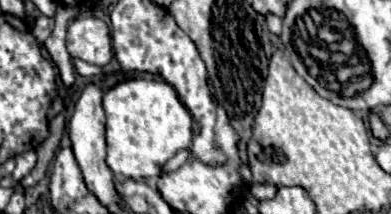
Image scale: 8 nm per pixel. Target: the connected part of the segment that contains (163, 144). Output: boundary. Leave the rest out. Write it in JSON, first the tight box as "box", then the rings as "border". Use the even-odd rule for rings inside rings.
{"box":[103,80,193,178],"border":[[[127,80],[117,86],[113,86],[103,96],[103,110],[107,116],[107,166],[125,178],[153,178],[159,176],[167,160],[181,148],[191,146],[193,136],[193,118],[185,106],[181,106],[181,100],[177,92],[165,82],[165,80]]]}

